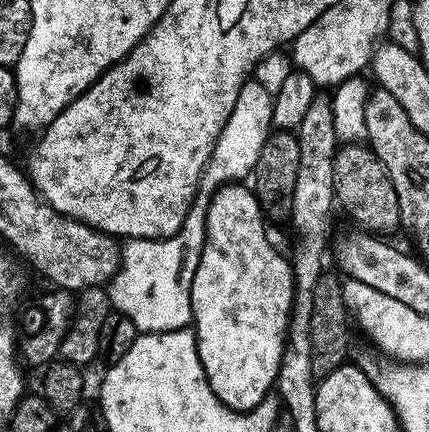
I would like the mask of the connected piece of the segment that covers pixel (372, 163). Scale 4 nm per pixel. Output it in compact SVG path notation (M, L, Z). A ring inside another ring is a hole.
M350 141L334 152L334 193L341 210L343 207L358 222L355 224L359 228L371 233L399 230L402 218L396 189L392 189L392 181L384 165L369 146Z

